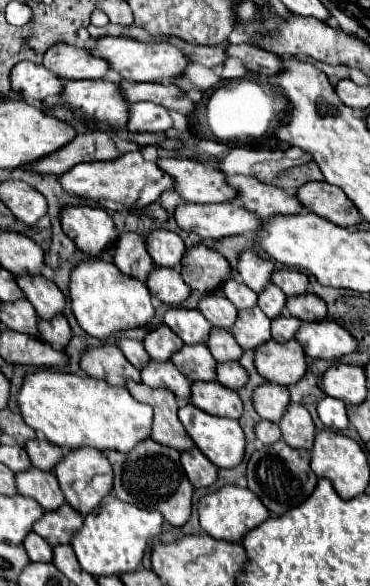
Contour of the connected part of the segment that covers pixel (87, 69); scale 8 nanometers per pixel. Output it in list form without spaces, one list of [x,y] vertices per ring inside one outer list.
[[[54,44],[48,48],[44,54],[44,66],[62,80],[102,78],[108,72],[108,64],[102,58],[92,56],[86,48],[68,44]]]

